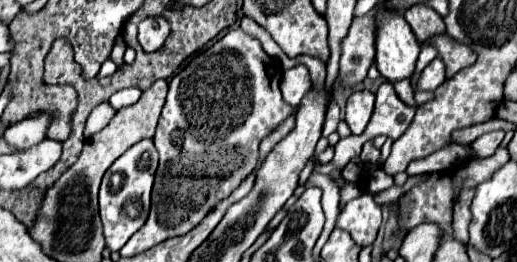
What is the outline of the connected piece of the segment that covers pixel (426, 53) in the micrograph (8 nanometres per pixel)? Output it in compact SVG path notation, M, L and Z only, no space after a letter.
M431 45L422 46L418 60L416 62L416 70L412 76L418 76L423 69L438 55L435 47Z

